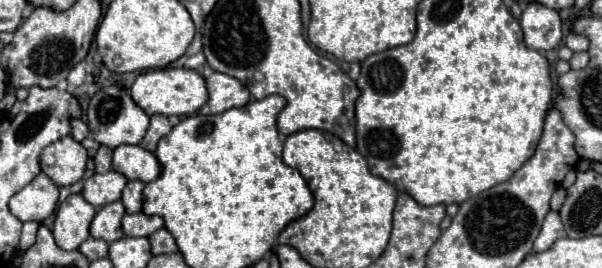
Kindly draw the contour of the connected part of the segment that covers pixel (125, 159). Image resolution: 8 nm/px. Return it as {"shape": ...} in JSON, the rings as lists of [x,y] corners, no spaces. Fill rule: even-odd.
{"shape":[[[124,144],[114,150],[112,168],[124,174],[128,180],[152,182],[160,176],[158,158],[152,152],[144,150],[142,146],[132,146],[132,144]]]}

